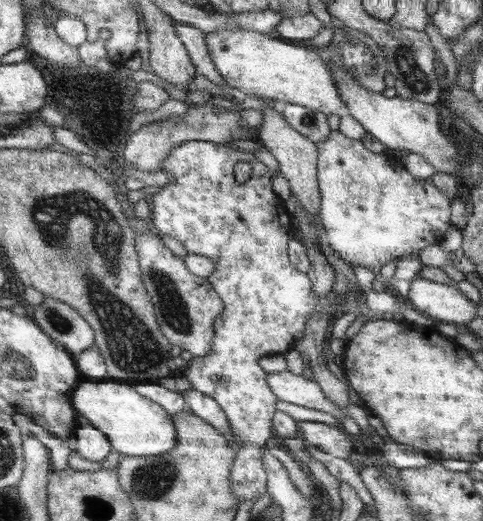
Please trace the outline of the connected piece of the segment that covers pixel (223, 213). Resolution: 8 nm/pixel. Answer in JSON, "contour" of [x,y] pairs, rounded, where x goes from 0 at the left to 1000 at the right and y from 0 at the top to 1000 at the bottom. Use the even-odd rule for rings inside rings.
{"contour":[[[402,269],[377,276],[362,288],[356,288],[352,298],[335,315],[335,322],[340,330],[350,330],[350,334],[358,340],[358,349],[350,351],[346,357],[340,357],[325,372],[315,372],[306,378],[306,388],[315,407],[306,422],[311,436],[335,453],[348,451],[356,457],[364,457],[364,461],[371,461],[379,468],[385,484],[431,493],[447,501],[447,518],[439,522],[437,530],[431,532],[429,537],[443,553],[443,559],[460,574],[460,580],[466,587],[460,603],[455,603],[455,607],[443,614],[439,676],[435,676],[431,683],[414,683],[414,689],[410,685],[408,691],[393,691],[387,702],[379,708],[381,722],[395,733],[398,745],[447,768],[455,781],[460,781],[464,793],[468,793],[468,800],[472,800],[472,808],[476,810],[482,827],[480,831],[484,831],[484,839],[489,839],[489,845],[493,845],[493,850],[497,850],[497,868],[489,871],[489,879],[484,879],[482,887],[482,914],[478,914],[482,929],[478,931],[482,933],[484,946],[493,950],[493,960],[501,960],[501,964],[507,960],[530,962],[534,956],[542,956],[542,952],[551,950],[555,942],[555,906],[549,898],[549,883],[545,875],[549,875],[551,845],[555,845],[555,841],[569,839],[565,831],[565,798],[571,795],[573,768],[578,766],[565,752],[565,747],[559,745],[555,735],[555,716],[547,712],[542,704],[538,704],[534,691],[538,691],[538,687],[542,687],[547,681],[584,681],[602,672],[607,668],[607,660],[611,658],[609,645],[629,633],[640,608],[650,605],[658,585],[667,585],[671,595],[687,605],[696,605],[698,601],[706,605],[712,599],[708,599],[704,593],[716,591],[716,601],[729,599],[729,603],[733,603],[733,599],[741,599],[737,601],[737,608],[743,608],[747,603],[745,597],[741,597],[741,580],[737,580],[733,564],[712,566],[712,570],[696,572],[671,566],[665,568],[665,572],[656,572],[656,568],[648,562],[646,534],[638,532],[636,524],[615,516],[607,503],[598,497],[596,480],[600,445],[605,445],[605,418],[600,418],[602,413],[596,411],[596,403],[588,399],[588,388],[580,384],[580,378],[569,365],[563,365],[565,357],[559,357],[561,326],[555,326],[555,322],[551,322],[542,311],[532,307],[524,296],[513,296],[513,292],[497,292],[497,288],[480,284],[480,278],[476,276],[460,278],[433,271]],[[495,311],[513,313],[522,321],[522,334],[518,334],[518,342],[513,342],[505,353],[497,353],[497,349],[491,349],[487,342],[484,322],[489,322],[489,315]]]}

